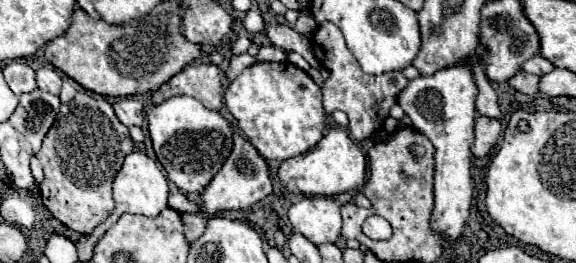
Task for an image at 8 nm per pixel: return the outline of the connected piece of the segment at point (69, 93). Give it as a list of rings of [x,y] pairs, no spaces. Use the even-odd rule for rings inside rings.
[[[64,79],[64,85],[62,85],[62,91],[60,91],[60,101],[62,103],[70,103],[76,95],[76,85],[72,79]]]

